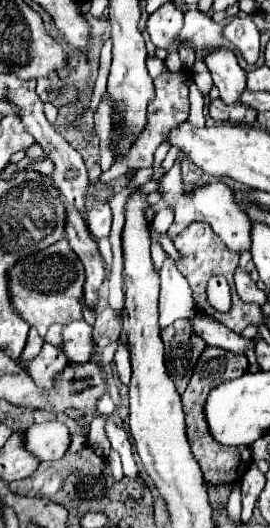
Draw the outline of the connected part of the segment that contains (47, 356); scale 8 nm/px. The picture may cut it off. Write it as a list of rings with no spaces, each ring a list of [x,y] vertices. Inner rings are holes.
[[[45,342],[39,356],[35,360],[31,360],[27,364],[27,368],[29,368],[29,376],[33,376],[33,380],[37,382],[39,388],[51,390],[55,386],[57,374],[61,374],[61,370],[65,370],[67,364],[69,364],[69,360],[65,358],[65,354],[57,346]]]

